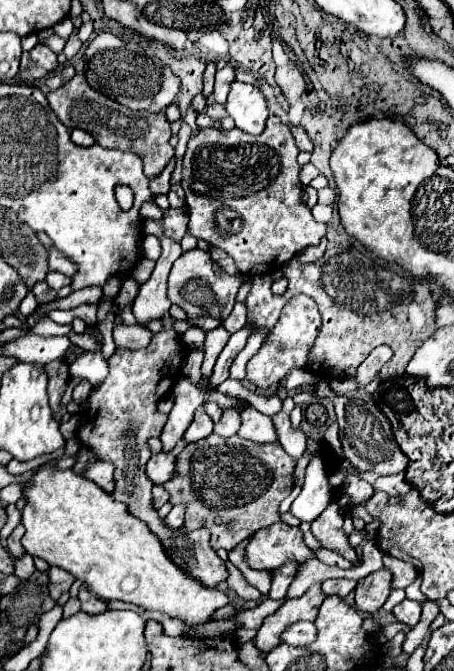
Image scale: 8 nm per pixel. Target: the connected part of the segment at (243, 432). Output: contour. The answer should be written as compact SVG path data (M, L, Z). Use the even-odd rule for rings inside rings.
M243 408L241 418L243 418L243 424L241 424L241 430L239 430L241 438L261 442L261 444L279 442L275 424L273 424L273 420L269 416L257 412L255 408Z

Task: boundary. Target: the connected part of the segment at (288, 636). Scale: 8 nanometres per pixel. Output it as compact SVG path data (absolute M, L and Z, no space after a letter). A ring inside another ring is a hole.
M297 622L293 626L289 626L283 632L283 642L295 648L305 648L309 644L315 642L315 624L313 622Z

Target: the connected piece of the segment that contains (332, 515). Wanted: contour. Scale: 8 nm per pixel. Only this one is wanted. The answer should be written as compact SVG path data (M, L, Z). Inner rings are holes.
M333 500L323 512L321 516L317 516L311 524L311 532L315 534L315 538L323 544L323 548L331 548L341 552L347 560L355 562L357 560L357 552L349 546L347 536L343 532L343 516L341 516L341 508L337 504L337 500Z

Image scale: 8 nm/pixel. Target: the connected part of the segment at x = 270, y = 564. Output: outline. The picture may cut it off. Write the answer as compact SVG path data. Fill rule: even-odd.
M277 522L271 528L261 528L255 532L246 547L245 558L251 568L273 572L285 562L295 562L301 566L305 560L315 558L315 552L305 546L303 532L299 528Z

